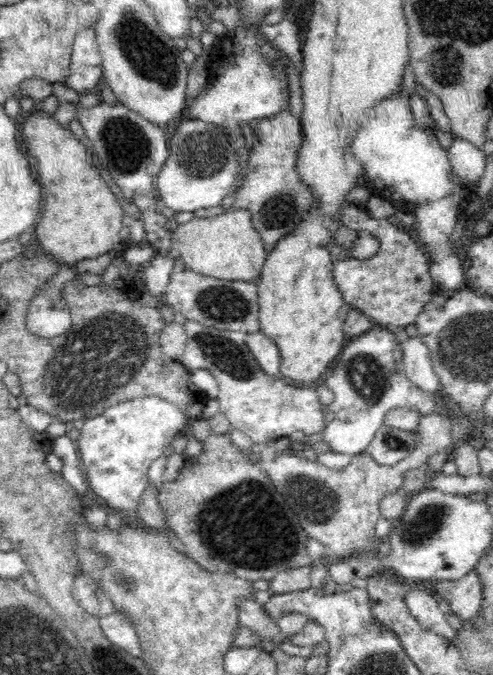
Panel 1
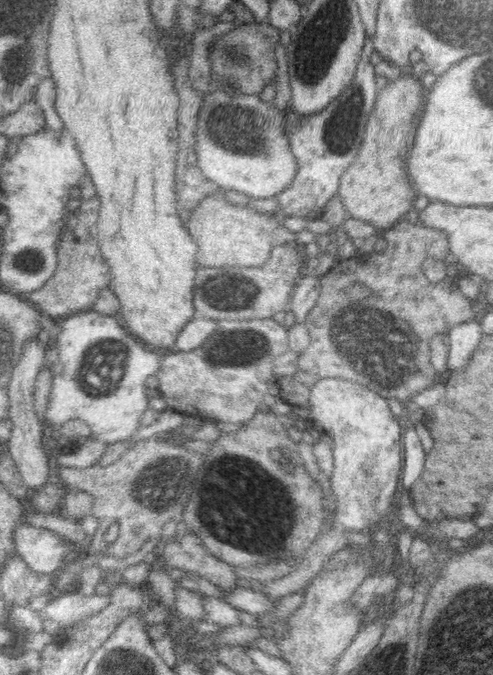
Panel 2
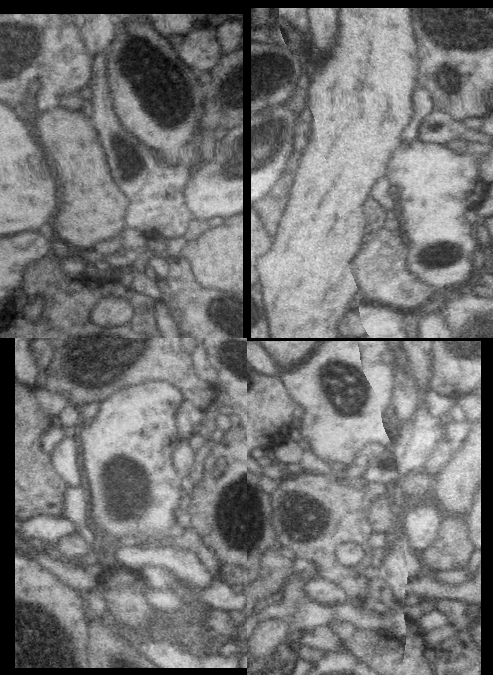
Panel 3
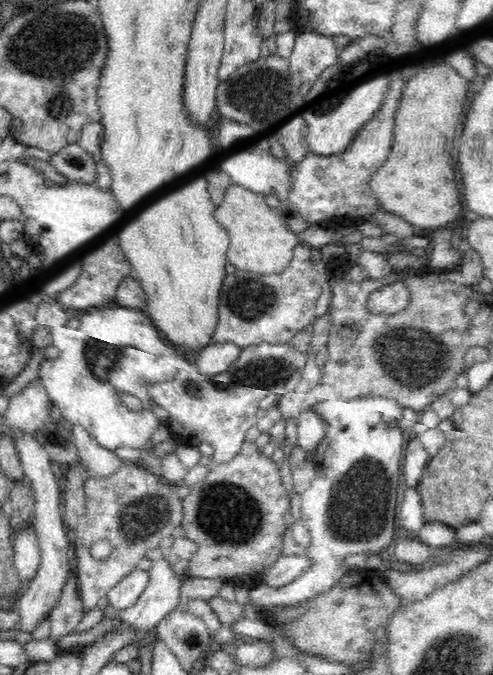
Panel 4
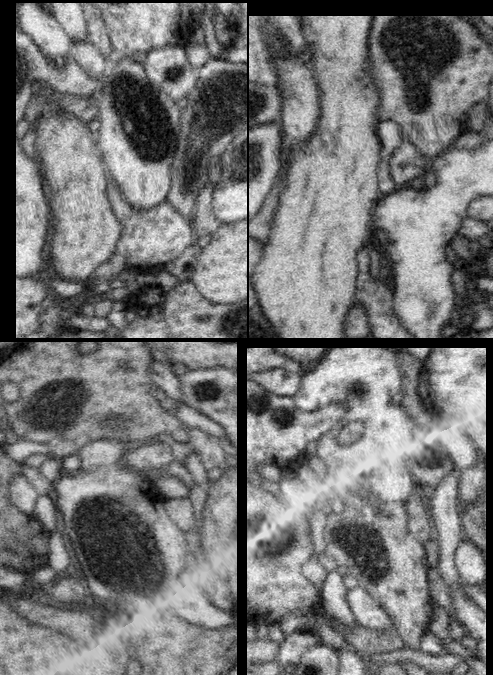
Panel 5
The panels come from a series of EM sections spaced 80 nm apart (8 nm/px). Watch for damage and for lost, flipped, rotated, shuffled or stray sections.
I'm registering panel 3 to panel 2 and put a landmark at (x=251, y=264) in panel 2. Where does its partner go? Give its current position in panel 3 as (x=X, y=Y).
(x=204, y=282)

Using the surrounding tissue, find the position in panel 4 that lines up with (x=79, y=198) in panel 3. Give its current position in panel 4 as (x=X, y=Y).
(x=434, y=177)

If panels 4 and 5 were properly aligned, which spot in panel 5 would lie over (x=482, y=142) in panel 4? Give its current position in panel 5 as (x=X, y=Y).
(x=24, y=204)

